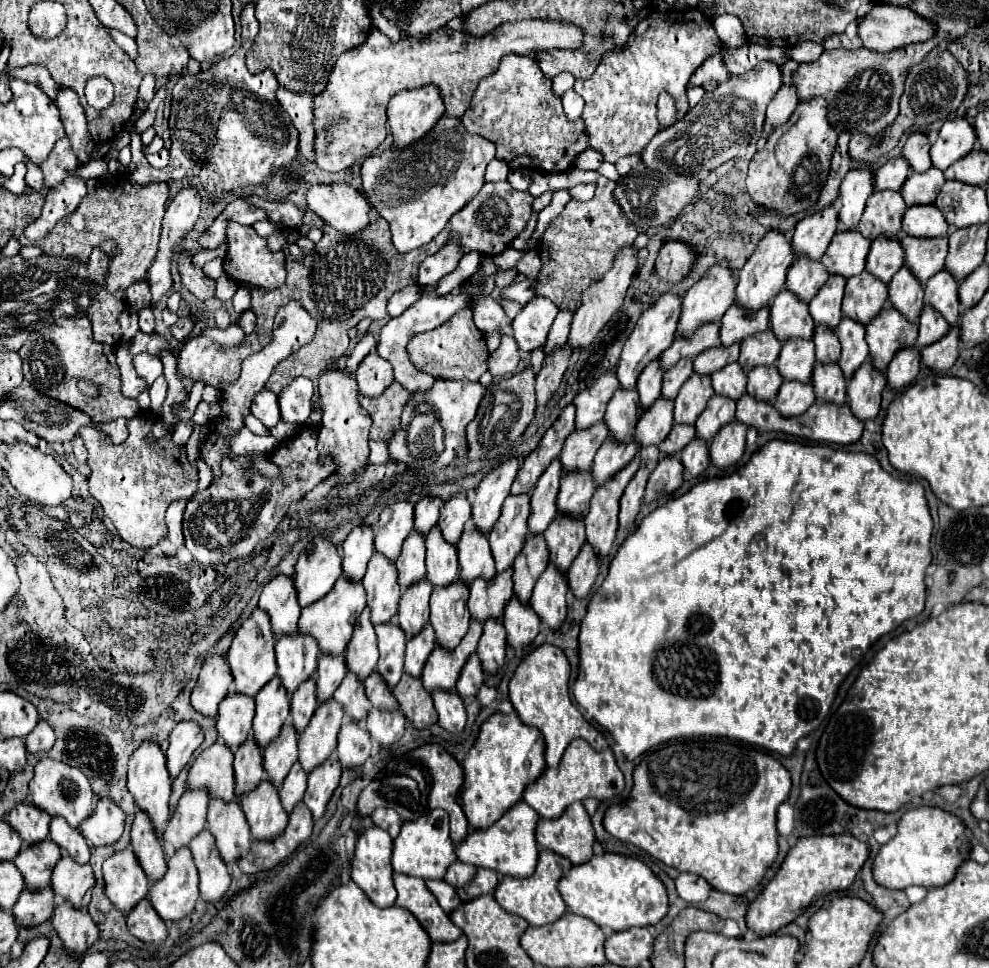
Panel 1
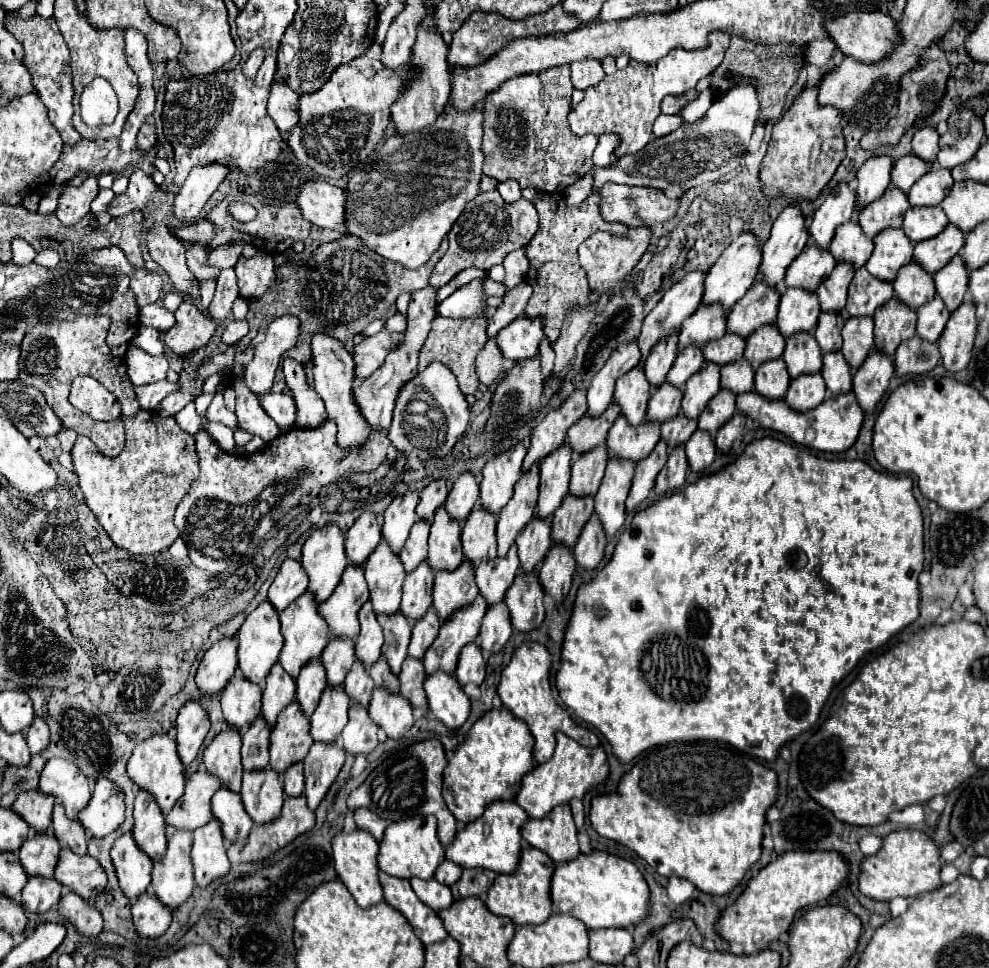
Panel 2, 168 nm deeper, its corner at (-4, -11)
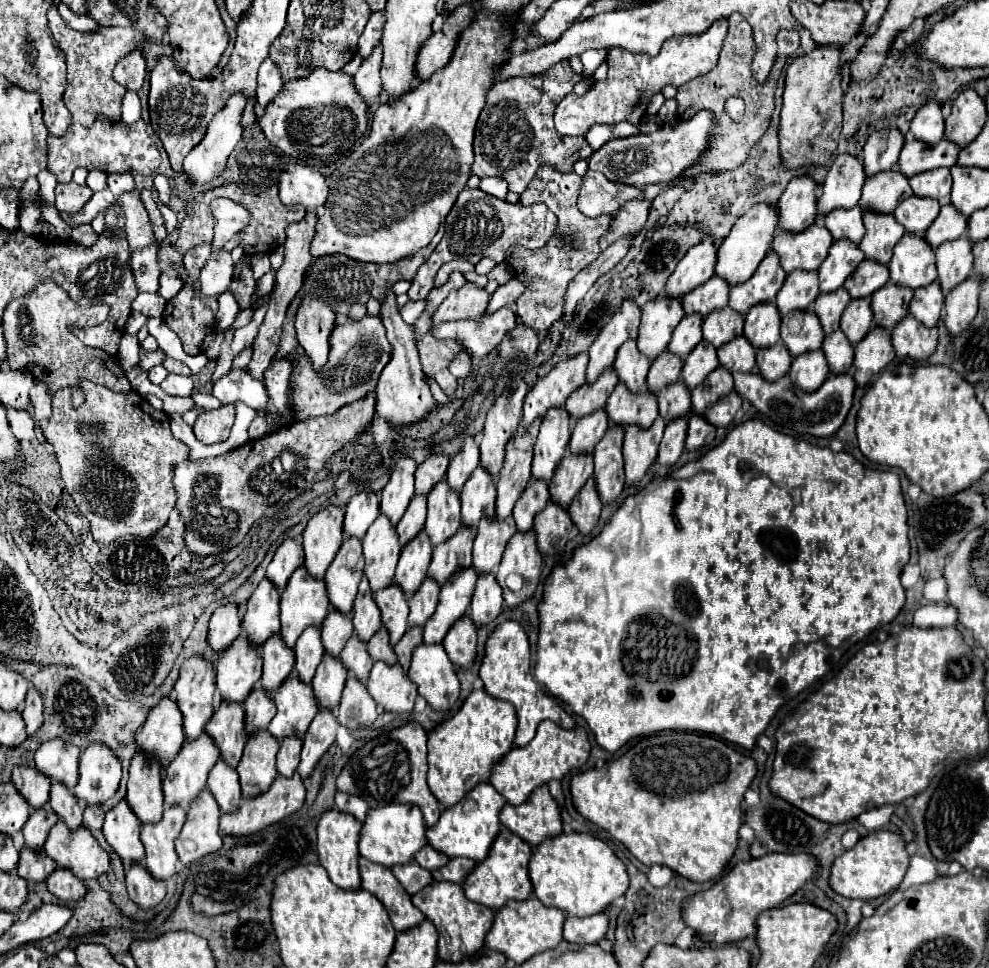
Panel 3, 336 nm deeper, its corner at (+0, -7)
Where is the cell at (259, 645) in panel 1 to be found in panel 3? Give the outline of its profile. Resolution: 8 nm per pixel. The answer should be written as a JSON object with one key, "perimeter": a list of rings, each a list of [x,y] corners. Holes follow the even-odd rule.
{"perimeter":[[[264,578],[246,604],[246,614],[242,618],[244,638],[262,646],[268,638],[280,632],[280,590]]]}

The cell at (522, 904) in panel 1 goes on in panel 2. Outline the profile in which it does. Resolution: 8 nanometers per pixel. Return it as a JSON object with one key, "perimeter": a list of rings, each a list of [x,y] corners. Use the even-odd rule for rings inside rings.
{"perimeter":[[[522,848],[520,852],[520,862],[512,874],[498,874],[488,888],[486,896],[486,908],[496,914],[496,916],[506,916],[510,918],[516,926],[522,924],[542,924],[546,918],[552,914],[550,908],[550,872],[554,870],[554,862],[536,848]]]}

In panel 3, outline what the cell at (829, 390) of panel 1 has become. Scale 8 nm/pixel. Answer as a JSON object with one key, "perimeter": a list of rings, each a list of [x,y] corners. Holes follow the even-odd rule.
{"perimeter":[[[836,330],[834,334],[828,334],[822,342],[822,352],[828,360],[830,374],[846,374],[852,370],[852,356],[854,348],[848,342],[848,338],[842,334],[842,330]]]}

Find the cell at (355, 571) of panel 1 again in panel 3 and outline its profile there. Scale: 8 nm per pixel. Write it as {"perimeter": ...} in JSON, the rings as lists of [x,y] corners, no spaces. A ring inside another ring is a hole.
{"perimeter":[[[360,492],[356,494],[348,506],[346,506],[346,518],[344,518],[344,534],[364,538],[366,530],[372,526],[372,522],[378,518],[378,496],[372,492]]]}

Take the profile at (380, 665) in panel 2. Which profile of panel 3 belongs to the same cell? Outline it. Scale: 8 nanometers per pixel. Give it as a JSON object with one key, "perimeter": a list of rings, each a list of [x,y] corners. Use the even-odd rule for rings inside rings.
{"perimeter":[[[380,628],[372,640],[368,642],[368,654],[374,662],[386,662],[388,666],[394,666],[396,664],[396,654],[388,642],[388,632],[386,628]]]}

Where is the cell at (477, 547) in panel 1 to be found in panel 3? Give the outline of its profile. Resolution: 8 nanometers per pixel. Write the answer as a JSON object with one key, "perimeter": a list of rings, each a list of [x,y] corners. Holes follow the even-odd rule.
{"perimeter":[[[478,466],[464,484],[460,500],[462,500],[462,524],[466,528],[476,530],[482,518],[494,518],[496,484],[482,466]]]}

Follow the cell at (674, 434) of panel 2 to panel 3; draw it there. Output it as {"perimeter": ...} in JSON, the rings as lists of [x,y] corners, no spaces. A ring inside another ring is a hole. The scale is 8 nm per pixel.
{"perimeter":[[[682,378],[674,386],[666,386],[666,390],[660,390],[658,394],[658,410],[666,422],[688,416],[690,406],[690,392]]]}

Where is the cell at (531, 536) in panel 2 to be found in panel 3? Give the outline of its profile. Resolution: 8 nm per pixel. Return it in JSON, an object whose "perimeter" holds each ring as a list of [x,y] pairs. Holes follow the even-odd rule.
{"perimeter":[[[530,482],[526,492],[520,496],[520,500],[514,506],[514,522],[518,526],[518,532],[530,532],[534,524],[534,516],[546,508],[550,502],[548,486],[546,482]]]}

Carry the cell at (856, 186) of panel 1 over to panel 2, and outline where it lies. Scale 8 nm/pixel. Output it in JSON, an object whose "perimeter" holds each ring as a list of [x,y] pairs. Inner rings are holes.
{"perimeter":[[[872,156],[864,162],[864,166],[856,174],[858,210],[884,194],[890,184],[892,166],[894,160],[890,156]]]}

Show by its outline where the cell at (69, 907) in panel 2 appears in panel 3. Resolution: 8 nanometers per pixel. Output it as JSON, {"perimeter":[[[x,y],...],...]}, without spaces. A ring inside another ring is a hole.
{"perimeter":[[[58,868],[48,880],[46,880],[48,890],[60,900],[60,902],[74,902],[78,898],[86,896],[86,886],[80,882],[70,870]]]}

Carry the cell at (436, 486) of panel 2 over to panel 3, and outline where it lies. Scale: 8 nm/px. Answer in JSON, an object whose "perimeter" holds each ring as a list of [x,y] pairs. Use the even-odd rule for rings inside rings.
{"perimeter":[[[430,456],[416,468],[416,494],[428,496],[432,486],[436,486],[446,470],[448,470],[448,456]]]}

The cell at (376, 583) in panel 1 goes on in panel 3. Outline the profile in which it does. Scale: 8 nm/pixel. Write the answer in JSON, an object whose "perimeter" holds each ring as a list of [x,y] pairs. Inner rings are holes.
{"perimeter":[[[380,514],[376,518],[374,526],[370,526],[362,540],[362,548],[366,558],[364,576],[368,578],[372,592],[384,590],[394,582],[392,578],[402,550],[396,530],[386,516]]]}

